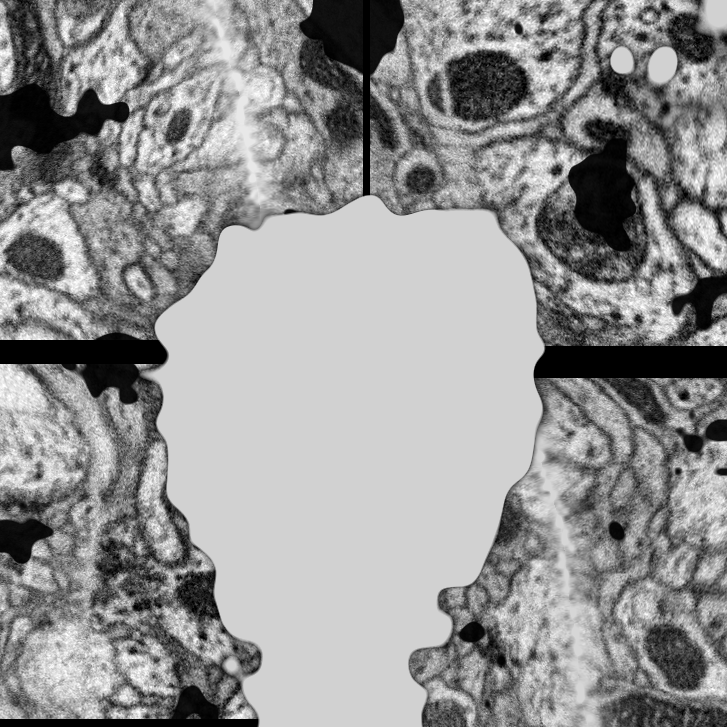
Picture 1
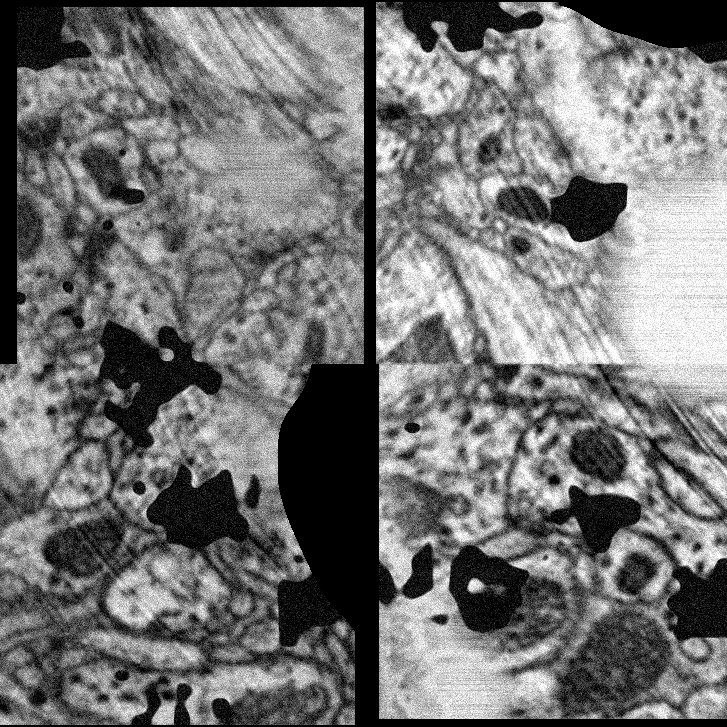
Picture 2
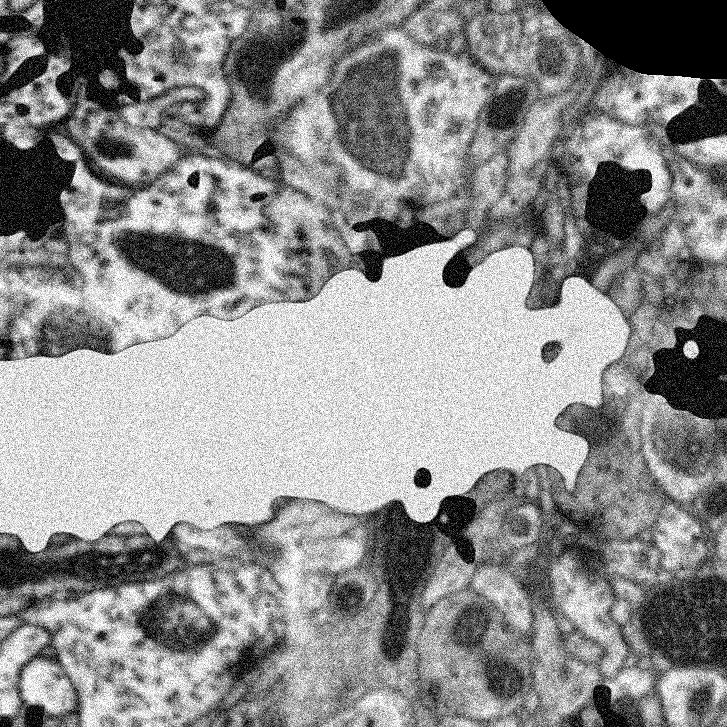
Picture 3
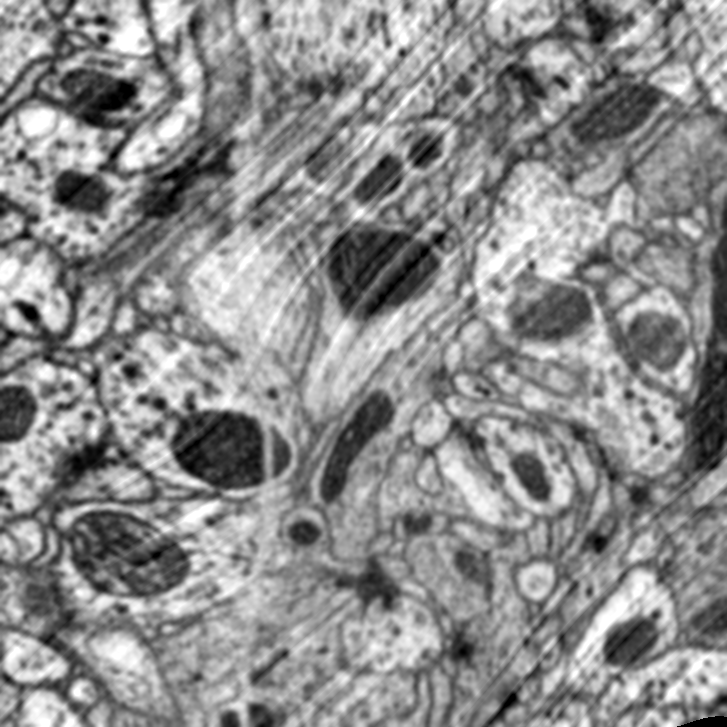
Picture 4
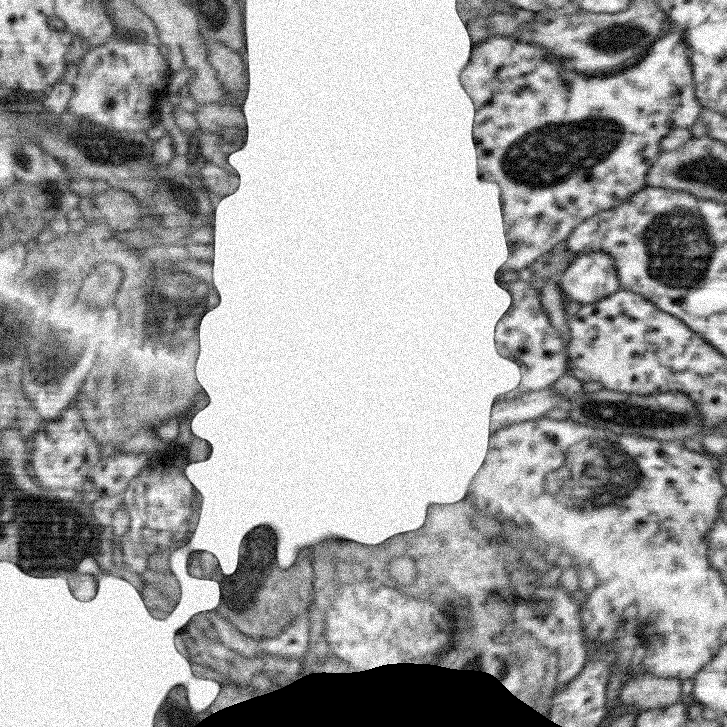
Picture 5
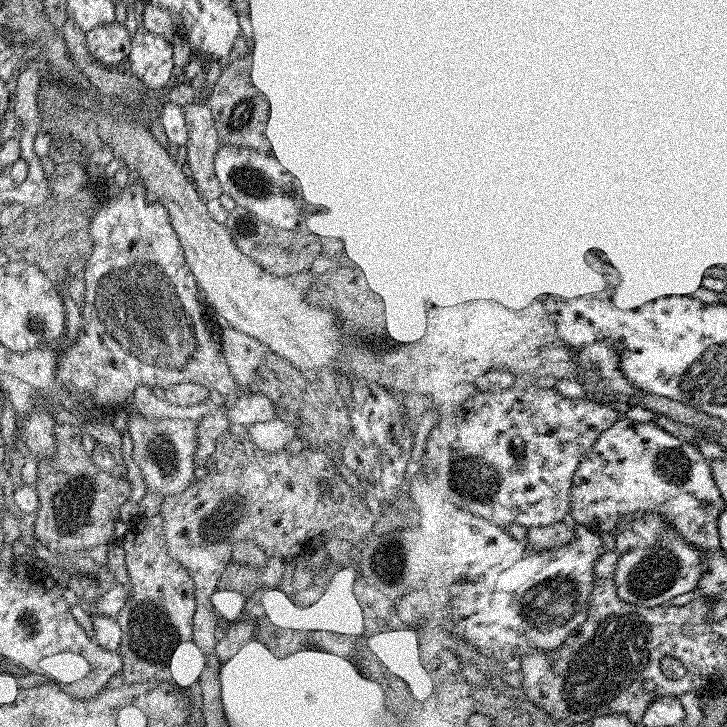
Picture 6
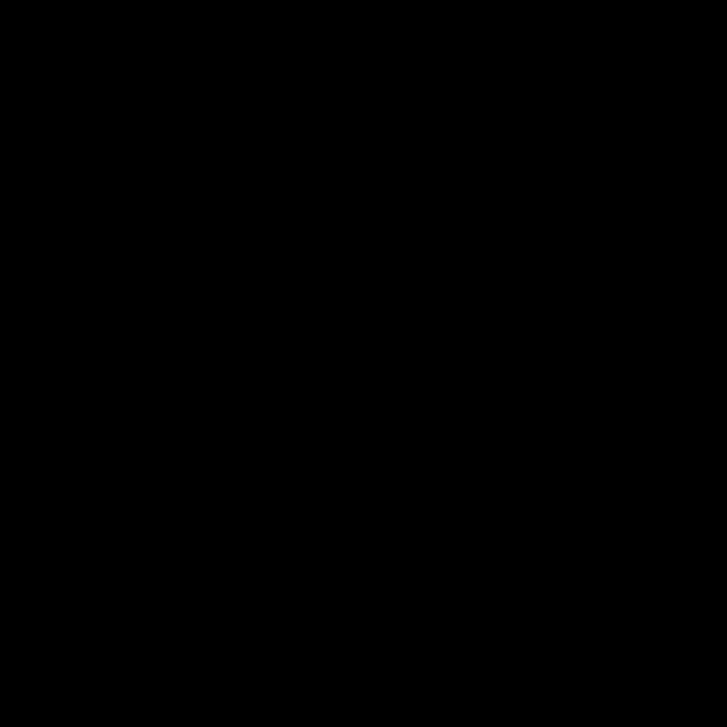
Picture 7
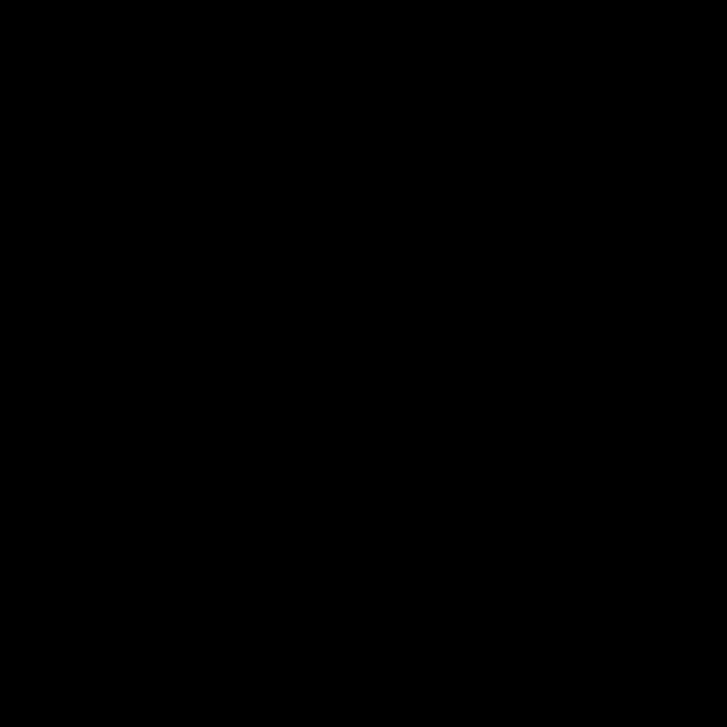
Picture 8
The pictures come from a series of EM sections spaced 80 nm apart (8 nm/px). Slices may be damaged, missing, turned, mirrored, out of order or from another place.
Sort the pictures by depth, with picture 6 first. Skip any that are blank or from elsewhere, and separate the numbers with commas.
6, 2, 4, 1, 5, 3

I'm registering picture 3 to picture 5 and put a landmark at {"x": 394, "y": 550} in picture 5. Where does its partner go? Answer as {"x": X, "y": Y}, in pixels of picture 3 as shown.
{"x": 352, "y": 669}

